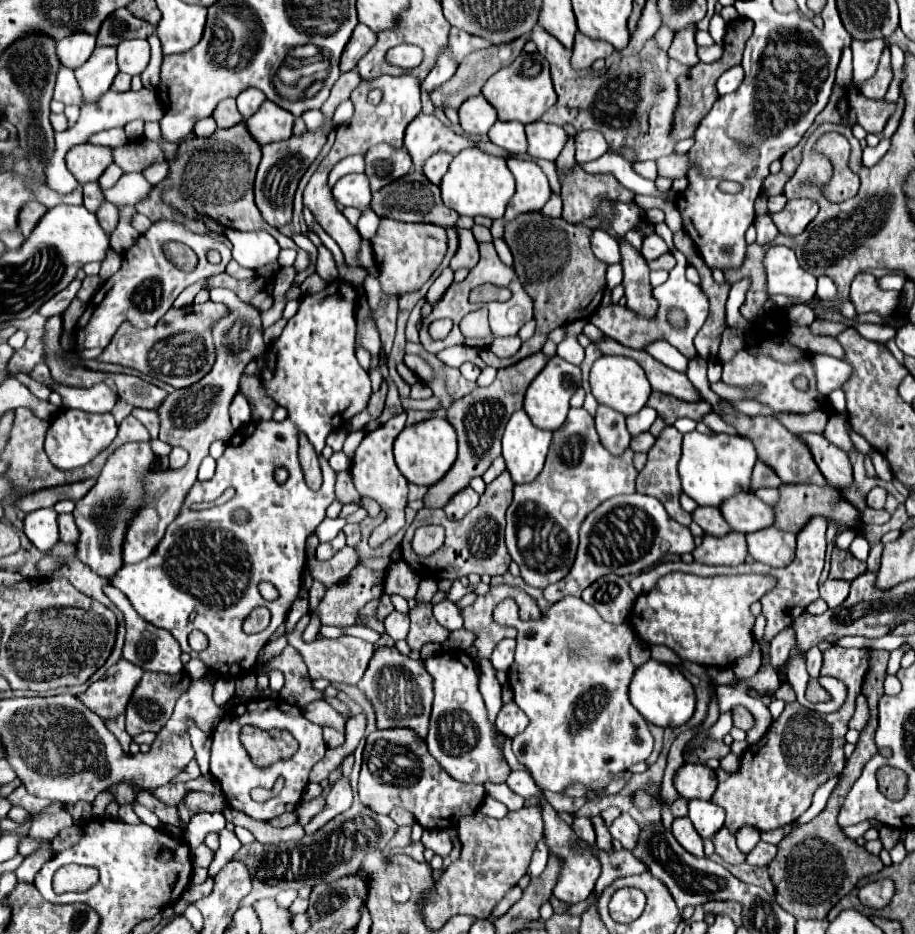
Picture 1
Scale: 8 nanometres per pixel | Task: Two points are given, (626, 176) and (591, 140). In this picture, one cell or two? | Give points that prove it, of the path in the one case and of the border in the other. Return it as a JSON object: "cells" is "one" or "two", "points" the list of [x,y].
{"cells":"two","points":[[581,166],[585,163],[590,163],[596,161],[597,159],[600,159],[609,150]]}

